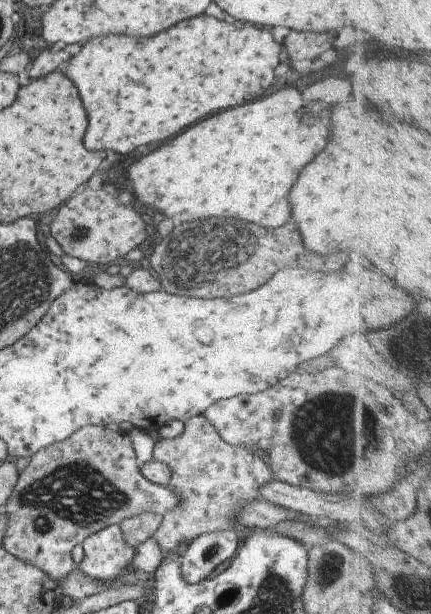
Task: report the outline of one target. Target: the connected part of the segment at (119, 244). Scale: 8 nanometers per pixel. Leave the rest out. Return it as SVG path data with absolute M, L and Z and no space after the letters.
M102 185L100 189L82 189L58 209L58 217L50 221L48 231L64 254L77 257L88 265L119 263L121 258L138 247L146 237L144 219L134 209L116 203L116 189Z

